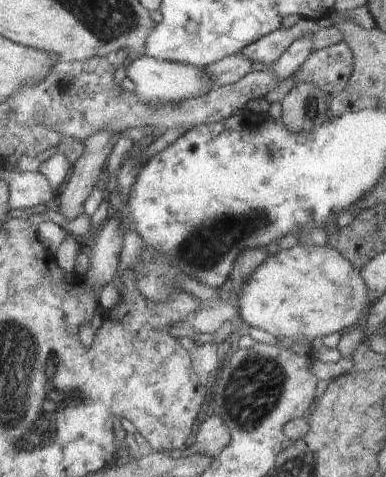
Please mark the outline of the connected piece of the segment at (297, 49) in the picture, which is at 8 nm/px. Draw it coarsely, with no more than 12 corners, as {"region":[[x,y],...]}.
{"region":[[313,34],[297,38],[269,68],[291,77],[312,52]]}

